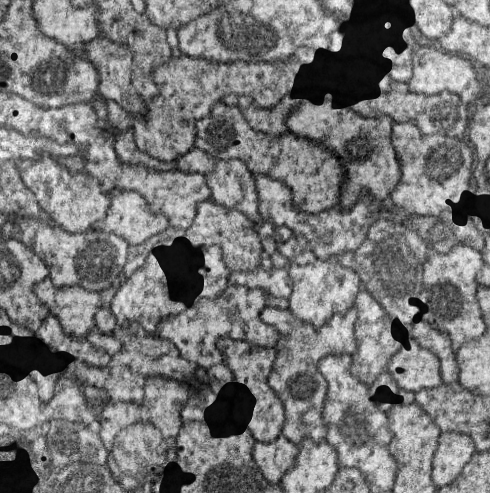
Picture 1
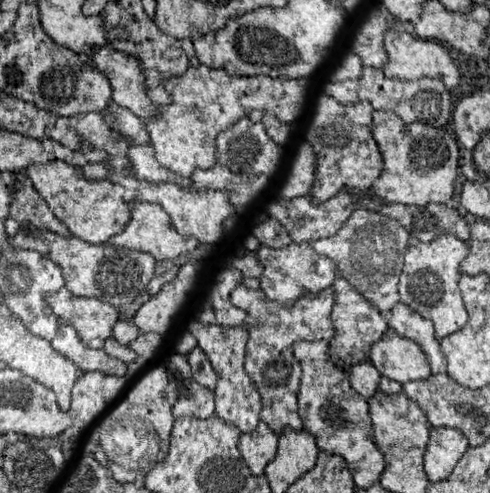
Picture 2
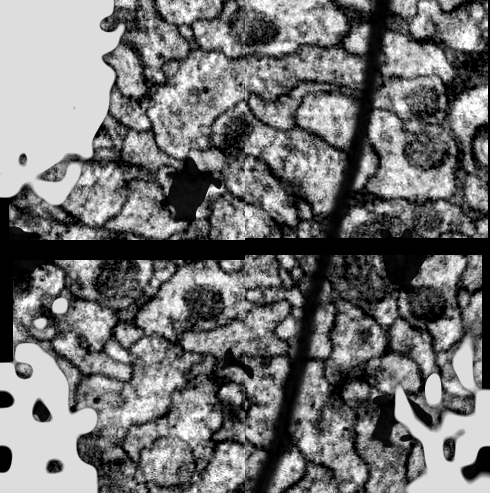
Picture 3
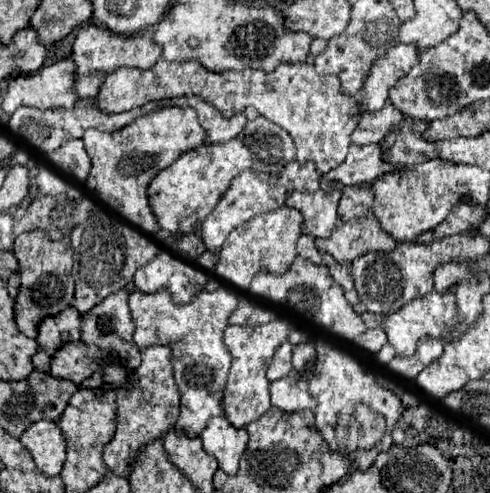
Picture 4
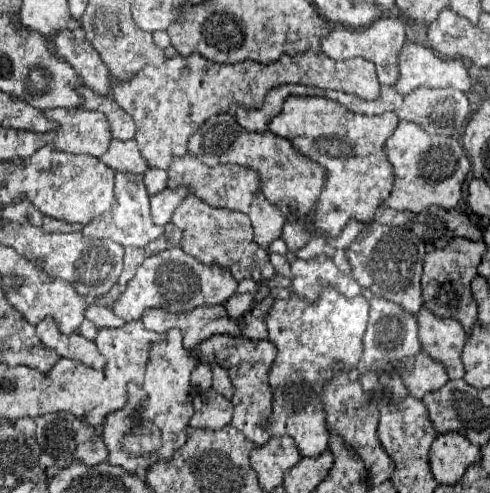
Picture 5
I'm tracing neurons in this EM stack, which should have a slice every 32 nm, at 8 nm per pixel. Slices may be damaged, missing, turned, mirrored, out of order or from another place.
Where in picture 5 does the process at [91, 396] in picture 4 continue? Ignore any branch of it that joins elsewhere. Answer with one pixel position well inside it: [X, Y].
[406, 434]

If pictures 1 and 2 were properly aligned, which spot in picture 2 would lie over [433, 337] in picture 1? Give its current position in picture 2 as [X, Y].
[414, 326]

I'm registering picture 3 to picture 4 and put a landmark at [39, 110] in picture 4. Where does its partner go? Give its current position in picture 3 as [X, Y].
[414, 78]

